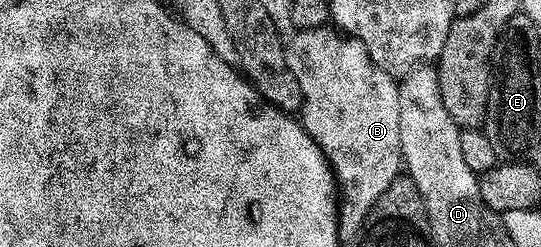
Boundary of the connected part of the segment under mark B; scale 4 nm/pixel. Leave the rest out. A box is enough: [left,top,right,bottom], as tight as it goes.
[286,27,403,226]

